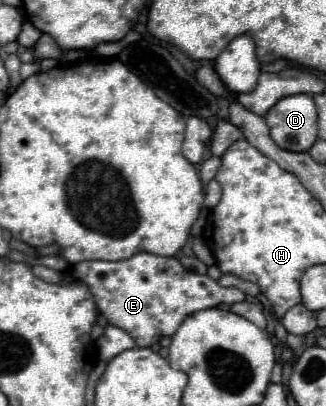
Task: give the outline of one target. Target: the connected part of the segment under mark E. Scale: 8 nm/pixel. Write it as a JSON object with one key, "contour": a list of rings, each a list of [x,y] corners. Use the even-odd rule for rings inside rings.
{"contour":[[[137,253],[123,261],[81,261],[69,269],[71,277],[89,285],[99,313],[115,327],[127,331],[137,347],[151,347],[165,335],[173,335],[191,313],[245,299],[235,287],[221,287],[207,275],[185,269],[177,257]]]}

